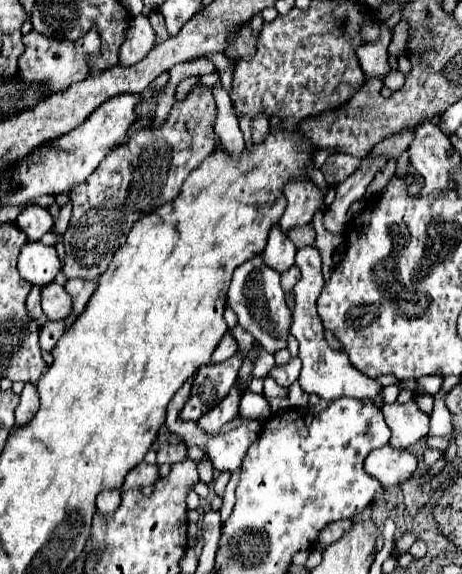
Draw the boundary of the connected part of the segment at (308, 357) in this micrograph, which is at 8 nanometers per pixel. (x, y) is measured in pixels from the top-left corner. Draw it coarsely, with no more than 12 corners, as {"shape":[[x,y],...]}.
{"shape":[[320,251],[296,253],[290,333],[300,343],[300,387],[308,395],[370,399],[382,385],[356,371],[324,337],[316,299]]}

